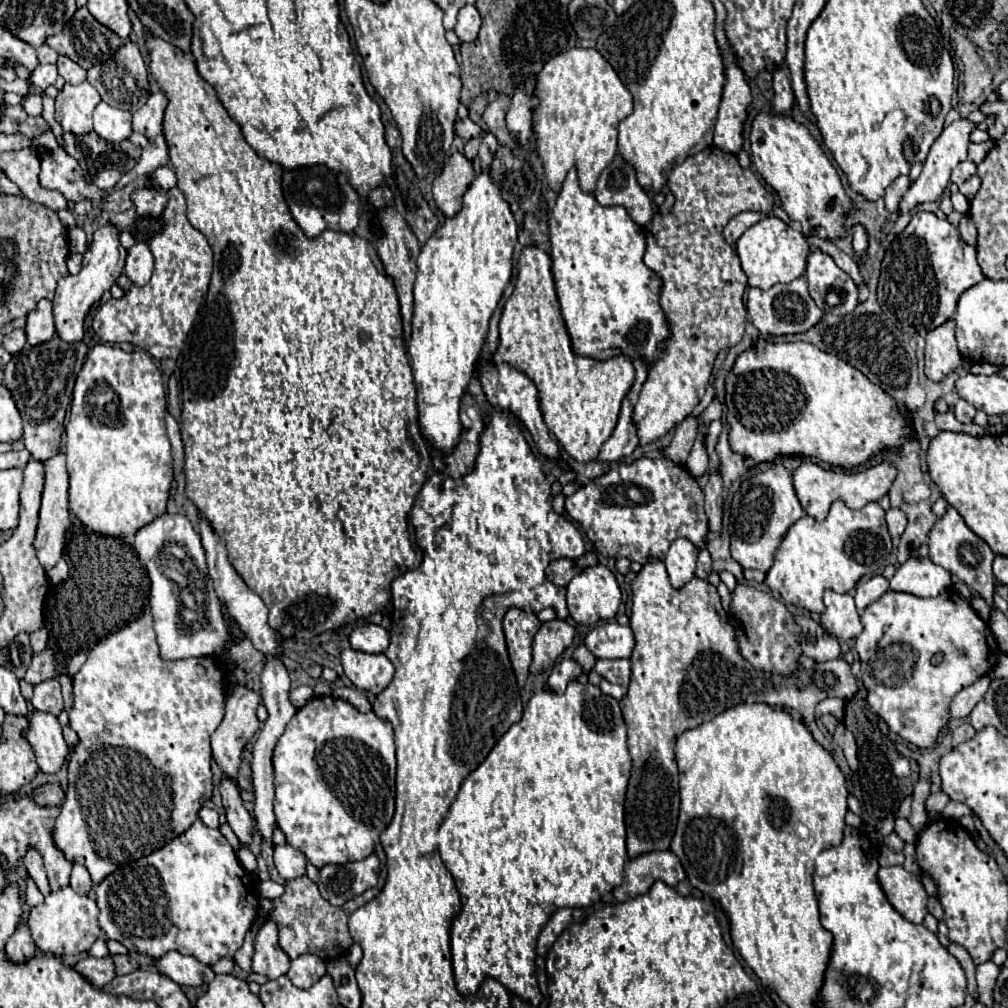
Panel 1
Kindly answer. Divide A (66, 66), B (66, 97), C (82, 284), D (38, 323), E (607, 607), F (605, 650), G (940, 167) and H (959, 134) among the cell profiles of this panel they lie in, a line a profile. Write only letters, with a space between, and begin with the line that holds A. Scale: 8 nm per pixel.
A
B
C
D
E
F
G H

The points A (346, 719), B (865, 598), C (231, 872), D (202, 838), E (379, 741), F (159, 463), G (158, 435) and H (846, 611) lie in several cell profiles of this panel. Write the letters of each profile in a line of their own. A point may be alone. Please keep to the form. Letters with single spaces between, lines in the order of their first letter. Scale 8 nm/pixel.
A E
B
C D
F G
H

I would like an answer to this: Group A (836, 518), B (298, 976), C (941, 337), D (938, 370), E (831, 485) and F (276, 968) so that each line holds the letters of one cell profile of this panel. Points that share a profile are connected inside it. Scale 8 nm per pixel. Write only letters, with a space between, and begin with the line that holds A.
A
B
C D
E
F

